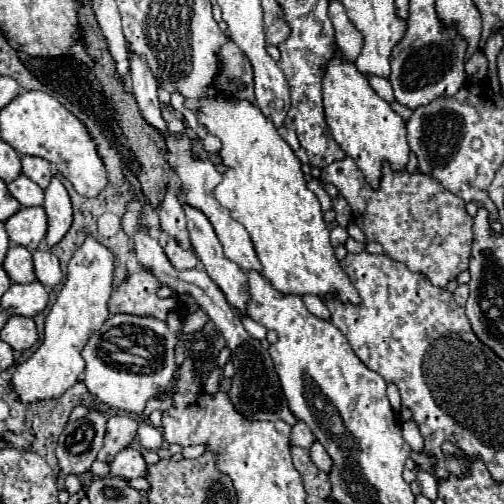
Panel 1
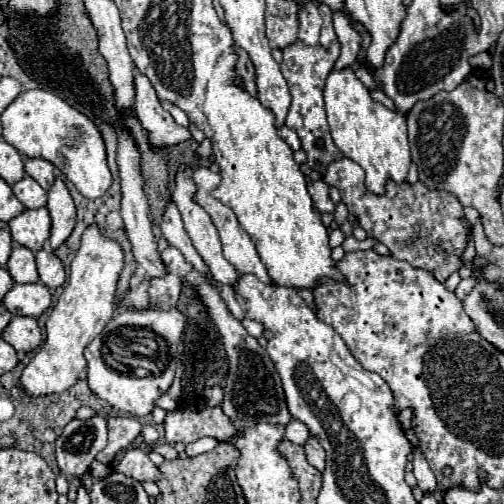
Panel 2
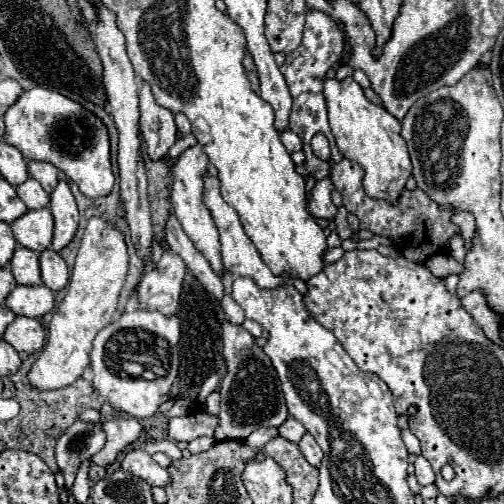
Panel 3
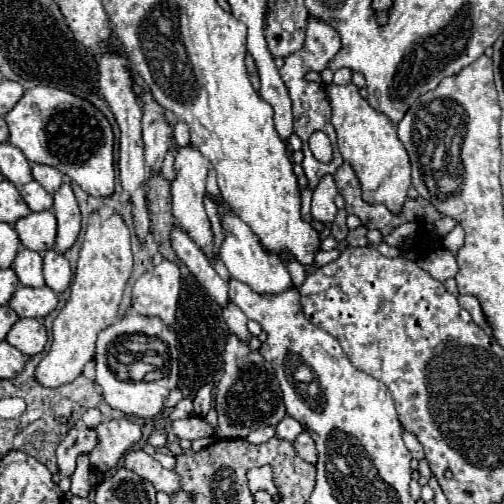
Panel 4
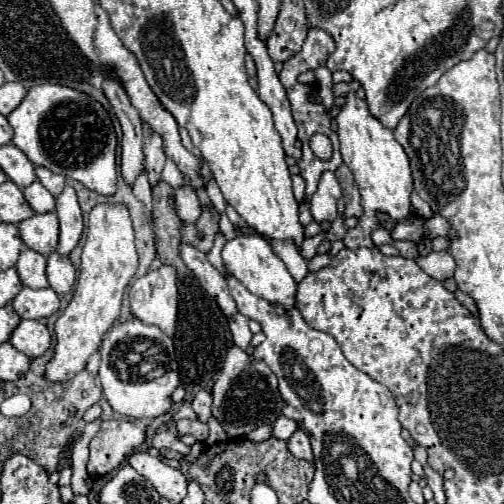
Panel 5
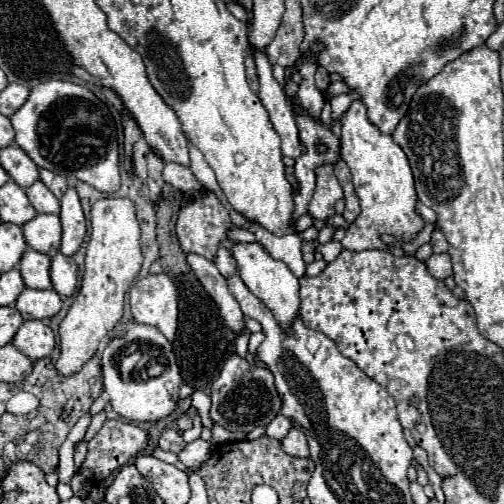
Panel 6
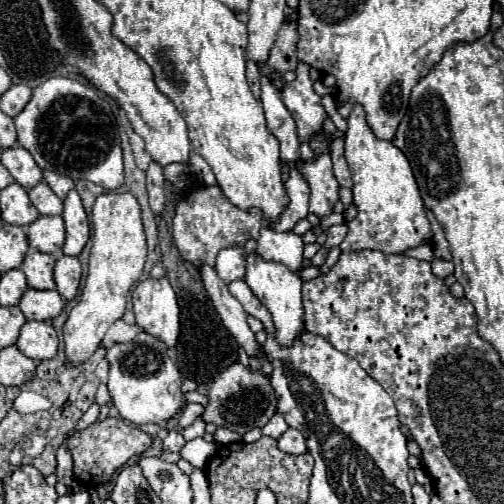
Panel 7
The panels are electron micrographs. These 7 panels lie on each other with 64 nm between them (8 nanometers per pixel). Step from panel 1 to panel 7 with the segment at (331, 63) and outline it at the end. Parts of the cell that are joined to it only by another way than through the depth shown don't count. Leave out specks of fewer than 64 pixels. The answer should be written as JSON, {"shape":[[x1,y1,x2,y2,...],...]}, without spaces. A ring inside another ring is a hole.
{"shape":[[356,104,348,116,348,130,344,134,344,156,348,162,348,168,352,172,352,180,354,180,354,204,358,206,358,216,354,220,348,222,348,234,344,238,344,242,340,244,340,248,346,250,380,250,386,254,400,254,408,248,416,248,420,244,430,242,430,224,428,218,424,214,424,204,420,200,418,194,418,184,414,180,412,168,408,164,408,158,400,152,400,148,396,148,390,140,380,140,374,136,372,128,366,122,366,114,364,108,360,104]]}

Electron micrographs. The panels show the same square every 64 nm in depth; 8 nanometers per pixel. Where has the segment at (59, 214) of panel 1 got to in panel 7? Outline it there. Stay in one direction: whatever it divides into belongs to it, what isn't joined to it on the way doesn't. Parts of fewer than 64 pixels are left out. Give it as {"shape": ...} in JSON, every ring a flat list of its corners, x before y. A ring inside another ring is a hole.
{"shape":[[70,190,68,196,64,198,64,224,66,224,66,242,62,252,66,256,78,256,88,242,90,236,90,226,86,212,82,208,82,200,76,190]]}

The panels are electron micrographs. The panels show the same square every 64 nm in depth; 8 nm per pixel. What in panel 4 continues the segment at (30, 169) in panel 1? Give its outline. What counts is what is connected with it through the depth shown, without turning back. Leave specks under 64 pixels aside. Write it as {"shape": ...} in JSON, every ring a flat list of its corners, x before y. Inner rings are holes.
{"shape":[[32,164,32,176,50,194,54,194,62,184,62,172,52,166,46,166,46,164]]}

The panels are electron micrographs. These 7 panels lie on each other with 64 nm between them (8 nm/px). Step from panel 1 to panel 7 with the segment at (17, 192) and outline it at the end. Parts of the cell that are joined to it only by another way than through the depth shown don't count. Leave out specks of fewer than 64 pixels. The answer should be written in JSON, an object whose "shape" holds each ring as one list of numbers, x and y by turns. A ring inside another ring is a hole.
{"shape":[[46,182,36,184,28,190,28,196,40,214,62,214,62,200,48,188]]}

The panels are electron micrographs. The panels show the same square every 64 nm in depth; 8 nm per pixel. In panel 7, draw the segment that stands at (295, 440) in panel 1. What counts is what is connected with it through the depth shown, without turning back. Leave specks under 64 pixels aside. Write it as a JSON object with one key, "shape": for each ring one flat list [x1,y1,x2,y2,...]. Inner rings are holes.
{"shape":[[276,414,276,416,272,416,272,420,262,428,262,434,264,434,264,436,272,436,272,438,280,438,286,430,288,430,288,424,286,424,284,416,282,416,282,414]]}

